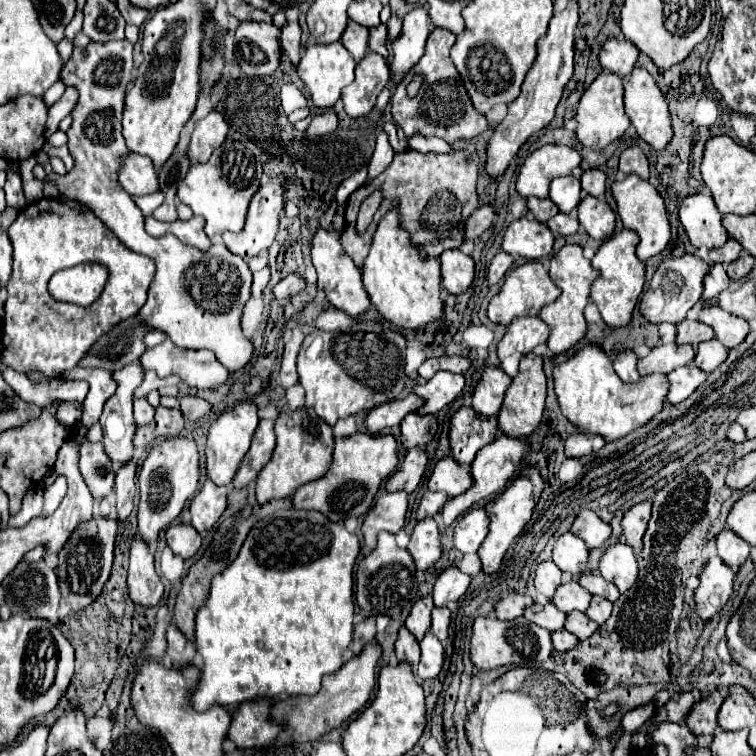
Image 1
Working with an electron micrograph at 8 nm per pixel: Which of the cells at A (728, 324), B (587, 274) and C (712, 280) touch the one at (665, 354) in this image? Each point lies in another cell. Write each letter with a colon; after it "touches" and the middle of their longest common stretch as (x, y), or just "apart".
A: apart
B: apart
C: apart

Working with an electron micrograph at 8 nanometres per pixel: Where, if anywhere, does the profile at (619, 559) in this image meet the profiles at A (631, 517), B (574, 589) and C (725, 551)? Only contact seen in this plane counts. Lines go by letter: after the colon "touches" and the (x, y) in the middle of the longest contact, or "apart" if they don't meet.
A: touches (630, 546)
B: apart
C: apart

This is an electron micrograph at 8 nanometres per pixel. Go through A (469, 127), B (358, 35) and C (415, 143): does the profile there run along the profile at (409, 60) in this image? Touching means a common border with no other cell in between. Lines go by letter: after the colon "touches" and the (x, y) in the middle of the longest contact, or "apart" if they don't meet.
A: touches (414, 63)
B: apart
C: apart

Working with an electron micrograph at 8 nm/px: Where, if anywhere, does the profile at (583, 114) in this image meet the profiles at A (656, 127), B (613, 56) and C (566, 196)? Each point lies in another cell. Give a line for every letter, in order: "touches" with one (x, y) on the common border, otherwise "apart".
A: touches (623, 106)
B: touches (612, 72)
C: apart

